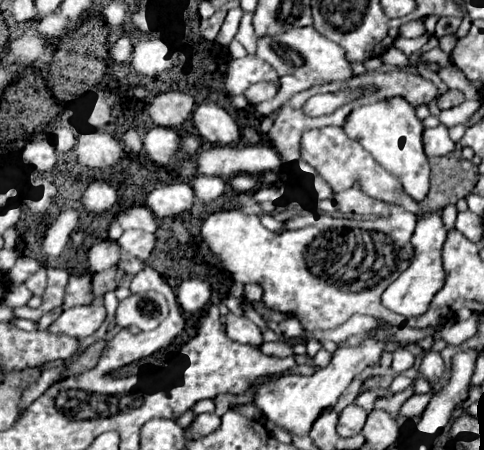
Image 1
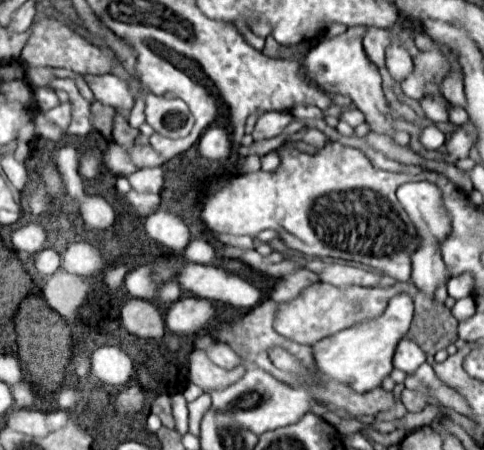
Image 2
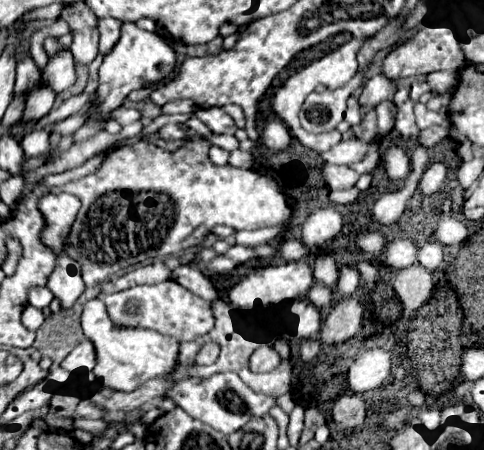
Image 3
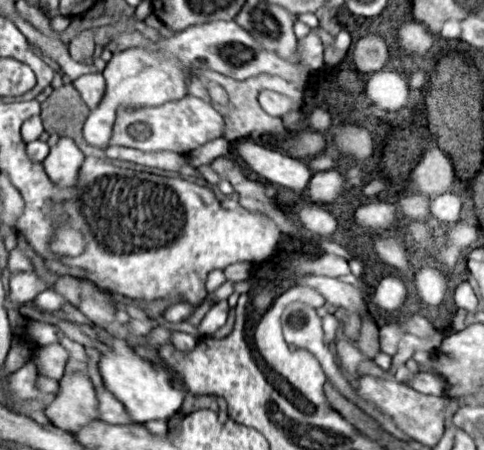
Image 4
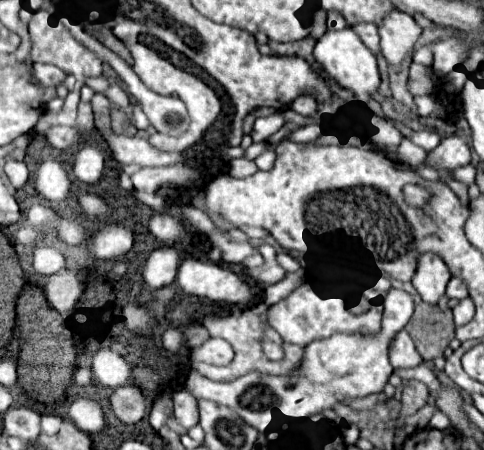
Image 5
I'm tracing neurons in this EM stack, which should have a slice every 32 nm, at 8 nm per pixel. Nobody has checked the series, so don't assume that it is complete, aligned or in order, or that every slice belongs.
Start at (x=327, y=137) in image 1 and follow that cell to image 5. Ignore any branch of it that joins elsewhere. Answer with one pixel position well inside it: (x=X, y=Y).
(x=315, y=310)

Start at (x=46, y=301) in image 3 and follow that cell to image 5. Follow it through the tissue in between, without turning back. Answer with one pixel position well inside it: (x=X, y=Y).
(x=456, y=290)

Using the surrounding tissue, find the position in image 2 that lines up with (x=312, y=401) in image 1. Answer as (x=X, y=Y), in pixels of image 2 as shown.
(x=356, y=74)

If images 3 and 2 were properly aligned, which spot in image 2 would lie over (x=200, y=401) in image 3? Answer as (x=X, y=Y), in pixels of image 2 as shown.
(x=288, y=404)

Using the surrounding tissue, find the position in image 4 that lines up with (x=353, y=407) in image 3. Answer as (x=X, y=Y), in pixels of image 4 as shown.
(x=373, y=59)

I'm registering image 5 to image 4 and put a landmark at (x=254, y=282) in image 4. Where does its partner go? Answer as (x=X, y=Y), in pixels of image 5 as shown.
(x=224, y=156)

